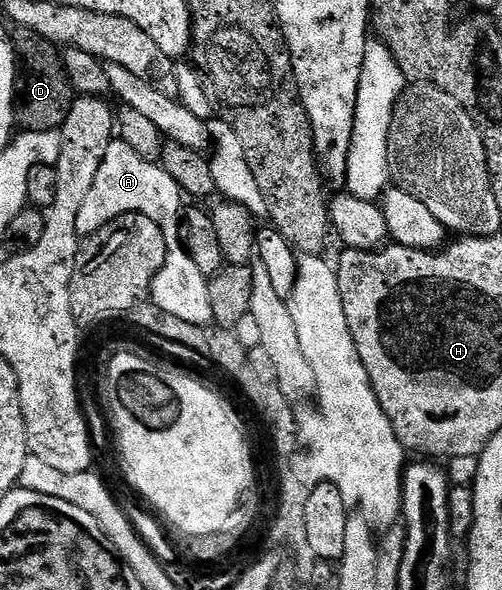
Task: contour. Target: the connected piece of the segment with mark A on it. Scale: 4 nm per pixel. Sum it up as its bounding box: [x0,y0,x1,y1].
[76,139,213,327]

